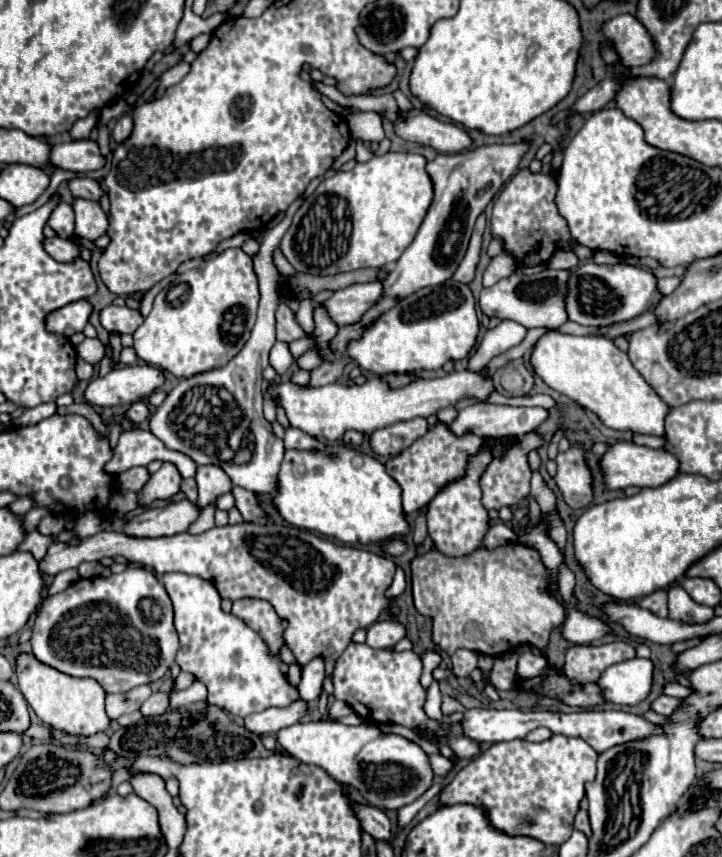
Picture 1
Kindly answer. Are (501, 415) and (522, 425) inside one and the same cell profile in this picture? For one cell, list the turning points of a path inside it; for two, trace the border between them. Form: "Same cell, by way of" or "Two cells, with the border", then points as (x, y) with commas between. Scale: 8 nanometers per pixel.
Same cell, by way of (514, 420)

